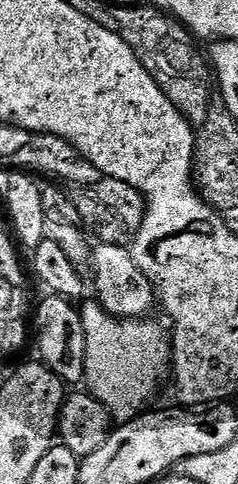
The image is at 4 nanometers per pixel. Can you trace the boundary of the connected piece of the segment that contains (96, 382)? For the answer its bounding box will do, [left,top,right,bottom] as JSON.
[80,301,172,421]

